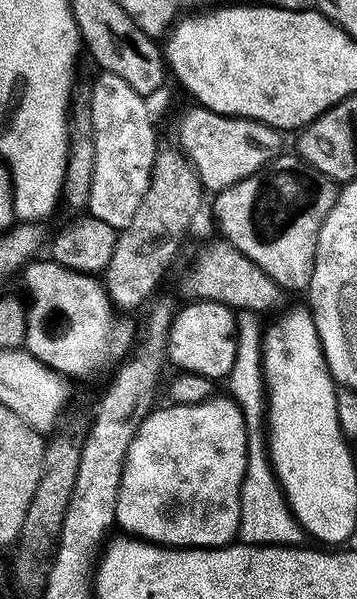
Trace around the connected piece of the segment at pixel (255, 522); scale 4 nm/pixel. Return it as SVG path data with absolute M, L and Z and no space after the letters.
M241 310L236 314L236 359L232 373L226 379L231 397L237 406L244 411L244 425L248 427L248 463L240 489L240 528L238 538L241 543L250 546L295 546L305 541L306 535L296 522L288 501L276 479L276 473L272 470L272 463L268 461L268 447L266 445L266 430L262 423L266 418L266 387L262 377L262 325L261 319L253 310Z

